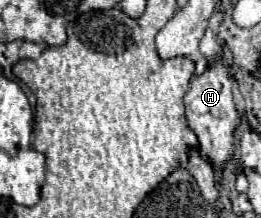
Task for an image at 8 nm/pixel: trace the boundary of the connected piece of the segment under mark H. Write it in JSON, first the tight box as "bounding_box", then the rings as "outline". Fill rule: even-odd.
{"bounding_box":[185,64,239,166],"outline":[[[223,64],[209,66],[203,76],[193,76],[185,94],[185,116],[191,130],[199,138],[201,150],[213,160],[213,166],[223,166],[233,156],[233,130],[239,122],[239,114],[233,104],[233,78],[225,72]]]}

